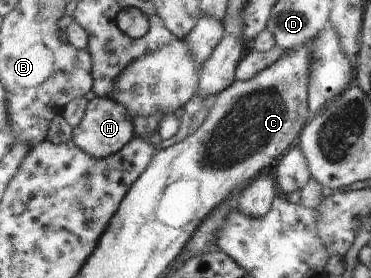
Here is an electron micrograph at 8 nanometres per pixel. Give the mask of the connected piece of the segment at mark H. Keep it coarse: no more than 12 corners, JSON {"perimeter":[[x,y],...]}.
{"perimeter":[[108,97],[87,102],[73,143],[94,158],[135,137],[133,117]]}

